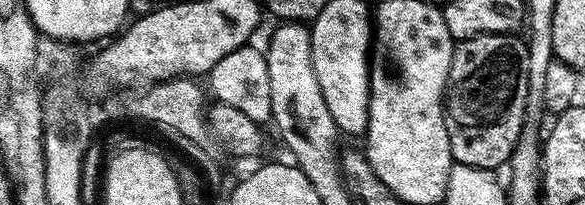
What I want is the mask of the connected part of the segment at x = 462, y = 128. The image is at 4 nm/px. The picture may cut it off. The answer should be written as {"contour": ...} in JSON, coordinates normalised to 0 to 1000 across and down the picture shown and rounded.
{"contour":[[[826,161],[785,205],[774,234],[766,415],[759,429],[759,595],[769,678],[773,780],[783,805],[853,829],[867,810],[899,595],[899,307],[903,229],[872,161]]]}

